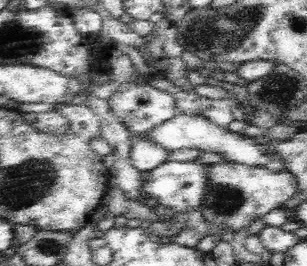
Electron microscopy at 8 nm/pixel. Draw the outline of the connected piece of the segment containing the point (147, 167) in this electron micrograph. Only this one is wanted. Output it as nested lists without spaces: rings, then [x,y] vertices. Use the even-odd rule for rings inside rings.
[[[141,137],[131,140],[129,159],[132,166],[142,174],[151,172],[166,162],[168,153],[166,148],[150,137]]]

